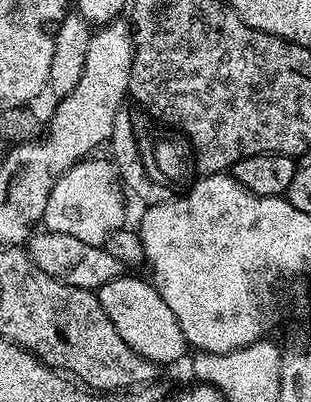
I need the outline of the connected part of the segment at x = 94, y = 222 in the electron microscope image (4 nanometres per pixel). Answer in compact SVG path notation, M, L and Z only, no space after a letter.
M96 159L82 160L67 169L61 177L57 177L50 191L50 199L46 199L42 225L47 232L74 235L74 239L82 239L82 243L103 246L110 234L125 228L125 194L122 192L122 182L111 160L92 160Z

